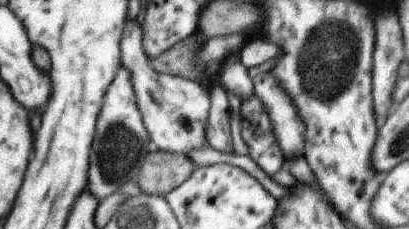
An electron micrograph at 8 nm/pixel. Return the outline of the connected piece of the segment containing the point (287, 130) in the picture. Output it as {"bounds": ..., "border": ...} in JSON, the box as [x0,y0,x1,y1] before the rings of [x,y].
{"bounds":[251,72,304,158],"border":[[[270,72],[258,73],[251,81],[254,94],[264,104],[264,110],[272,122],[274,136],[284,158],[294,156],[296,152],[300,152],[304,144],[304,126],[296,118],[296,109],[290,104],[290,99],[286,98],[286,93]]]}

